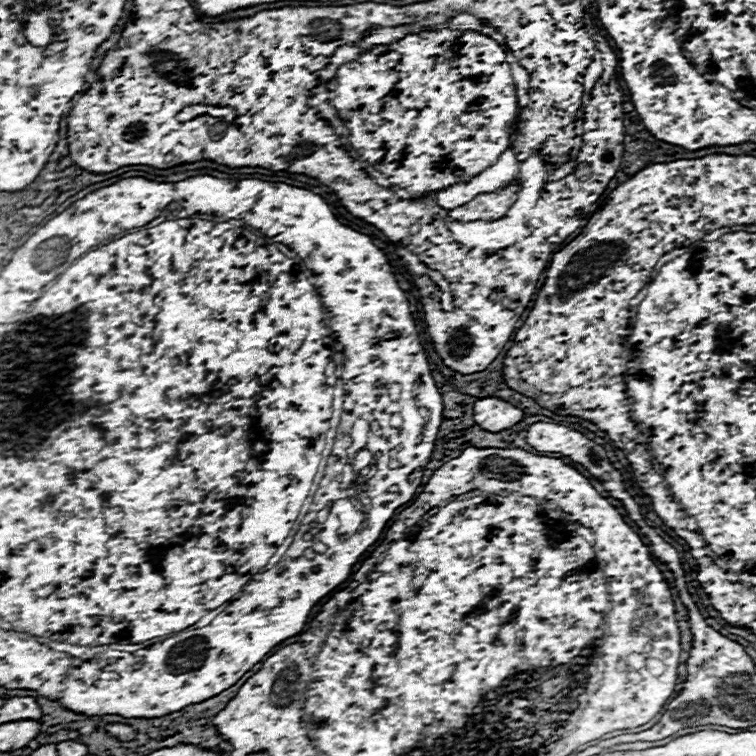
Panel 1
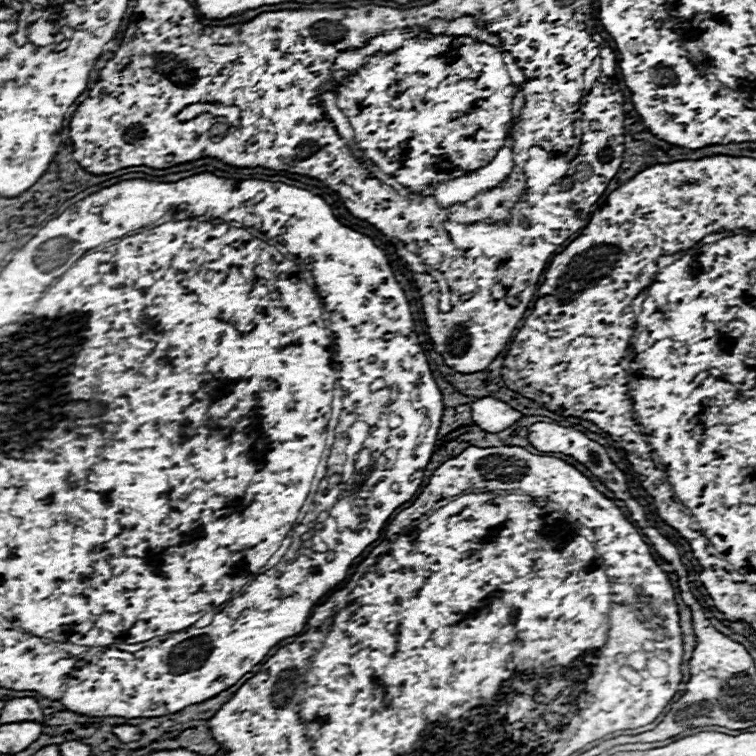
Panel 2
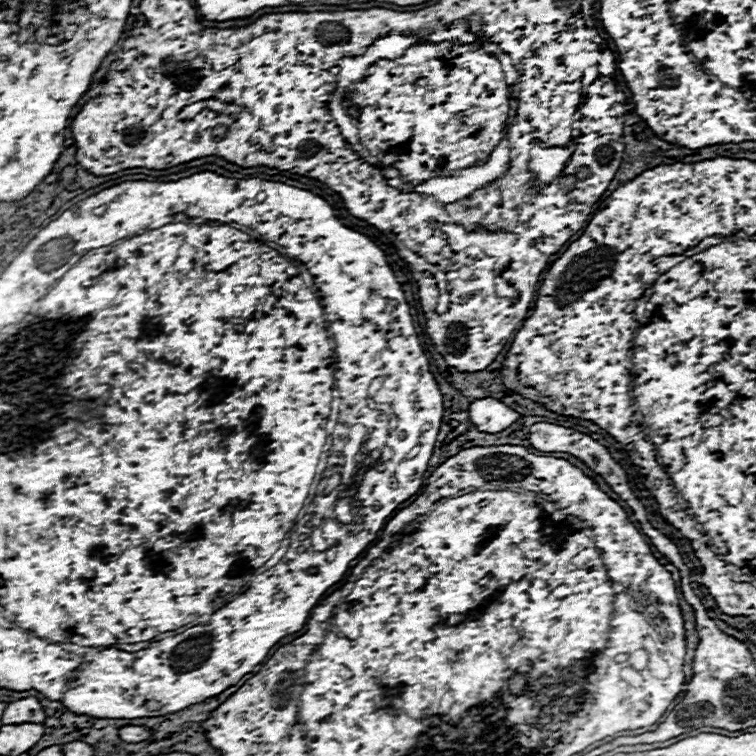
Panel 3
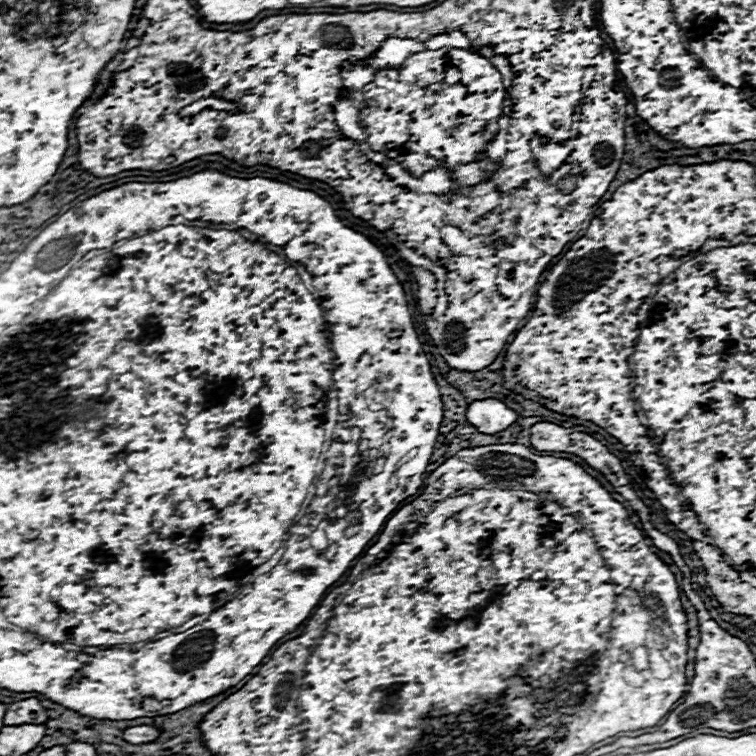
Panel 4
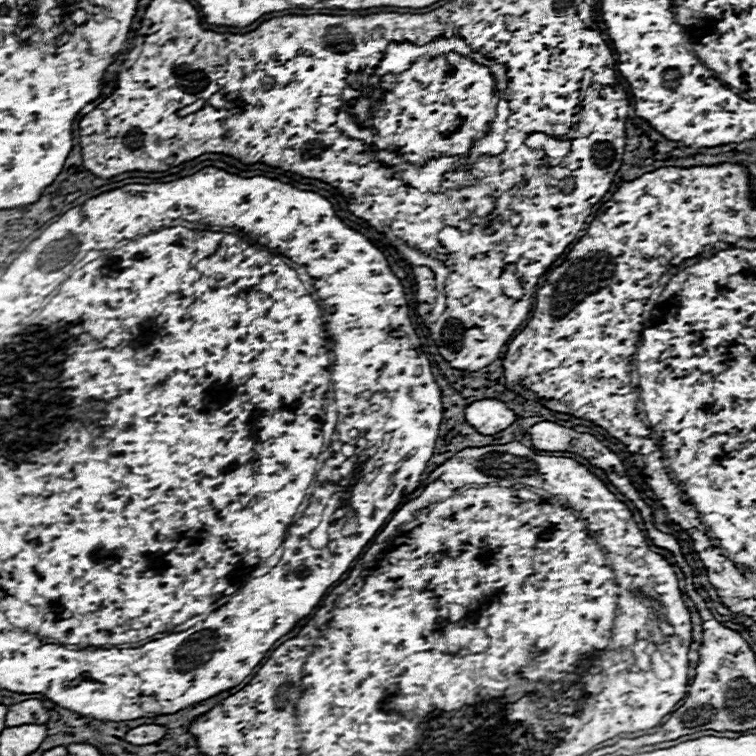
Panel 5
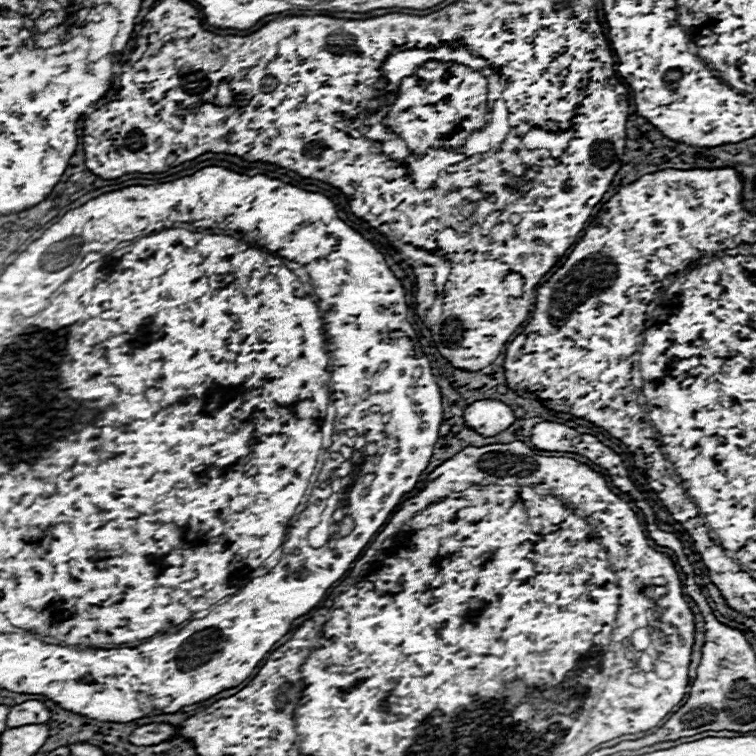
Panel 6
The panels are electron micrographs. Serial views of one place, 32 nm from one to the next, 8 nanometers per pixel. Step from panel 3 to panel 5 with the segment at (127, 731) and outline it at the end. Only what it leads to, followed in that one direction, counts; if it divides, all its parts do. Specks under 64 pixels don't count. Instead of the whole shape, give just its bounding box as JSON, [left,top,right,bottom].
[126,724,168,744]

